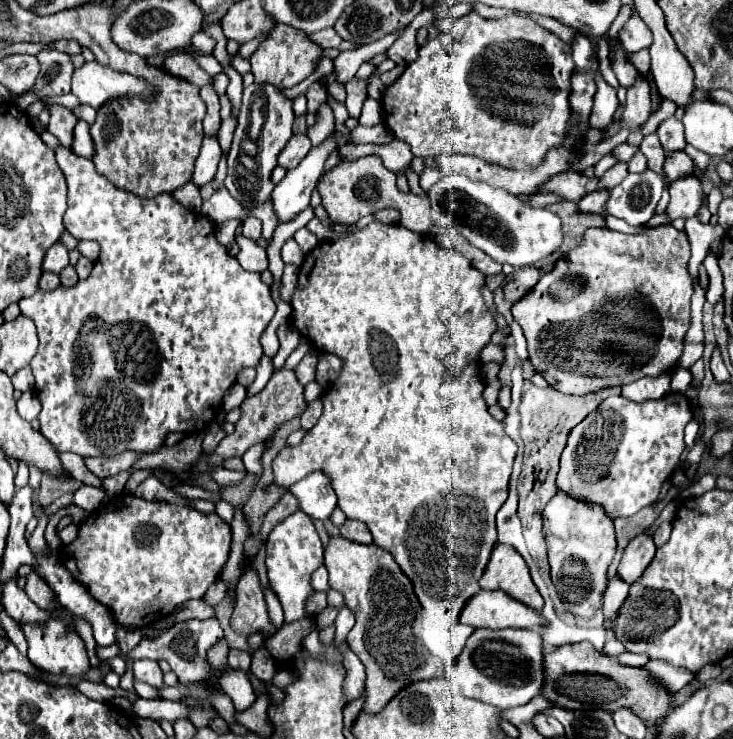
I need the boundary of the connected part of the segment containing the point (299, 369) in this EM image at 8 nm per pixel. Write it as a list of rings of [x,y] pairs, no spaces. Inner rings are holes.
[[[308,352],[308,354],[300,360],[300,364],[294,368],[294,370],[296,370],[296,378],[298,378],[298,382],[300,382],[302,386],[314,380],[316,362],[318,362],[318,356],[316,356],[314,352]]]

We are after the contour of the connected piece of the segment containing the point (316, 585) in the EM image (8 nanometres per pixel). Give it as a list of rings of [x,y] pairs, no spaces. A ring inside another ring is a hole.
[[[320,566],[320,568],[314,570],[314,576],[310,576],[310,586],[314,590],[328,590],[330,588],[328,586],[328,572],[326,572],[324,566]]]

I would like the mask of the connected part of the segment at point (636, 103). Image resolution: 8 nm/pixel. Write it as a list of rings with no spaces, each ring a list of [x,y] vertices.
[[[640,76],[636,80],[636,84],[628,90],[628,100],[624,106],[624,112],[620,116],[620,124],[622,130],[630,130],[628,136],[628,144],[639,147],[642,142],[642,134],[640,134],[640,126],[650,118],[652,112],[652,102],[650,102],[650,84]]]

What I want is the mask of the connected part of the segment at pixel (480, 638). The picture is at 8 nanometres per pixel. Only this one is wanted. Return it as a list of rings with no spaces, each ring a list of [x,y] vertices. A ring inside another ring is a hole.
[[[480,628],[468,638],[460,654],[460,662],[456,666],[458,672],[456,676],[464,696],[500,708],[514,708],[528,704],[534,696],[542,694],[542,684],[546,684],[546,676],[542,672],[542,660],[544,660],[544,646],[540,632],[520,628],[518,630]]]

